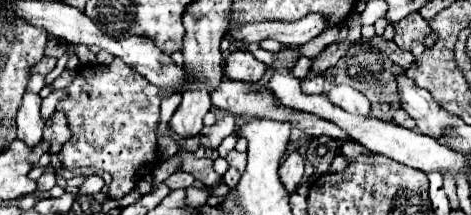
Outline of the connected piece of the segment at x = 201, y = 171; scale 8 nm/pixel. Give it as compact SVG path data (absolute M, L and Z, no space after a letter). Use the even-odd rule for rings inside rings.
M185 152L183 154L183 170L193 174L195 180L203 182L205 186L213 186L219 180L217 172L213 170L213 160L207 158L207 156L205 158L195 158L195 154Z

